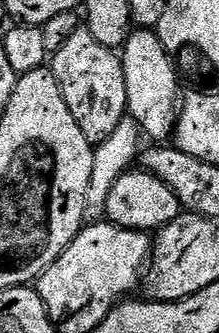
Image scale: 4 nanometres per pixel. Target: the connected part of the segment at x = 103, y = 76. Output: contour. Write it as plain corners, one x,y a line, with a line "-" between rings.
81,28
66,40
66,44
62,44
62,48
58,48
56,54
51,55
50,69
58,80
66,108
70,108
70,116
74,116
74,120
78,120
78,128
82,128
82,136
93,144
104,142
106,136
122,124
128,112
121,55
98,44
89,30

